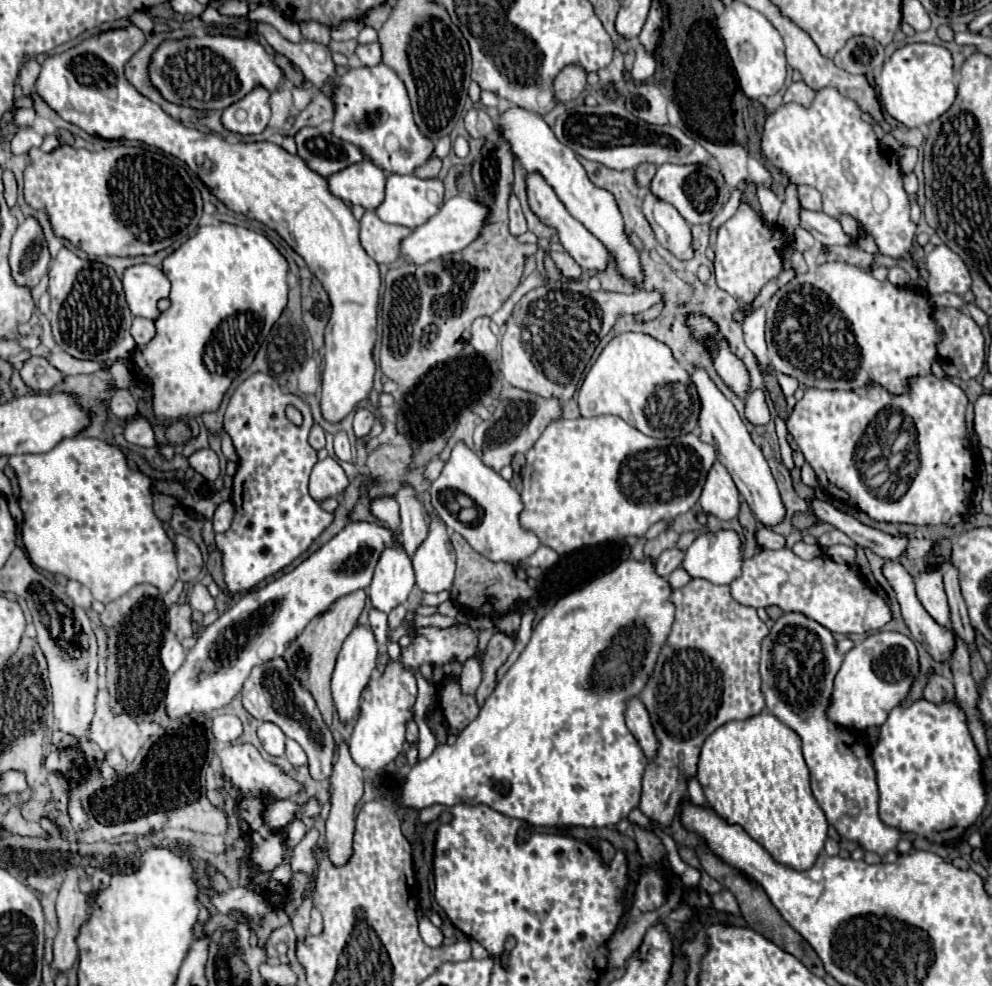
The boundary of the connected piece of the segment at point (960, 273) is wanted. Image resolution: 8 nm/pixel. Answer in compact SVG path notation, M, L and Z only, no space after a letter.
M946 244L936 246L926 256L926 270L928 270L928 290L932 294L954 292L962 296L970 290L970 272L966 264Z

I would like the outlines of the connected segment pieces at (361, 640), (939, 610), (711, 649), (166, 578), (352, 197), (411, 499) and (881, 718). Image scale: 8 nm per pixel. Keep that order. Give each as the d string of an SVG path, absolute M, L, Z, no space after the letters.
M356 626L352 630L352 634L344 640L344 646L338 654L336 668L332 674L332 698L334 698L334 706L338 710L340 722L354 724L358 720L360 698L362 698L364 690L368 688L368 682L370 682L372 672L376 668L376 658L378 658L378 644L376 644L372 630L364 628L364 626Z
M932 570L932 572L922 572L916 578L916 594L924 610L934 618L936 624L940 626L950 626L950 608L942 584L942 572Z
M694 578L686 586L672 590L670 602L676 606L674 626L664 648L658 654L650 680L640 692L640 700L644 702L650 714L654 734L660 746L654 760L650 760L644 770L642 800L638 808L648 818L660 824L670 824L680 800L686 798L688 794L686 784L690 778L696 778L700 748L704 740L720 726L728 724L730 720L746 720L760 714L766 708L766 698L760 690L762 678L758 668L760 668L762 640L768 636L768 628L758 618L756 610L734 602L728 586L716 586L700 578Z
M66 438L46 454L16 454L8 458L20 486L20 510L24 514L22 542L30 562L52 574L62 574L90 588L94 600L104 604L124 596L136 584L154 584L166 594L178 580L176 556L172 542L166 536L162 522L152 510L150 478L142 472L132 472L126 456L96 438Z
M366 158L360 166L348 166L348 170L332 174L328 184L330 192L344 202L376 210L384 202L386 174Z
M402 488L396 494L396 502L400 504L400 542L408 556L414 556L418 546L428 536L428 522L424 518L424 508L416 500L412 488Z
M878 632L856 644L846 656L834 678L834 690L826 718L848 730L882 726L892 706L898 706L918 672L918 654L914 642L898 632Z

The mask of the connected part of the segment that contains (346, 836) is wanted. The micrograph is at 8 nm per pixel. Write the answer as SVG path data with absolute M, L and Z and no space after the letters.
M342 744L338 746L338 760L334 764L332 776L330 776L330 792L332 792L332 810L330 816L326 820L326 844L328 844L328 860L334 866L344 866L350 858L352 858L352 850L354 850L354 832L356 832L356 804L362 798L362 778L364 772L360 766L354 764L354 760L350 758L348 746Z

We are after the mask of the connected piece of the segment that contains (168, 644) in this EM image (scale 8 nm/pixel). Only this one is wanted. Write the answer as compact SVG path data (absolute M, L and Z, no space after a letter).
M168 638L162 648L160 648L160 660L166 668L168 674L174 674L182 664L184 664L184 658L186 658L186 650L182 648L180 640L176 638Z

